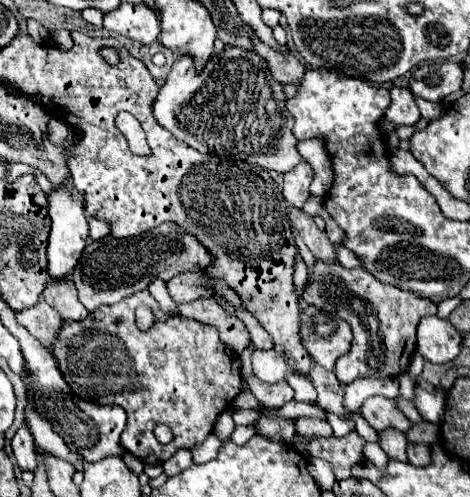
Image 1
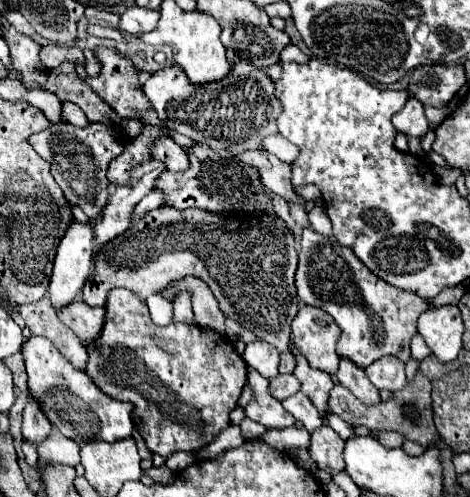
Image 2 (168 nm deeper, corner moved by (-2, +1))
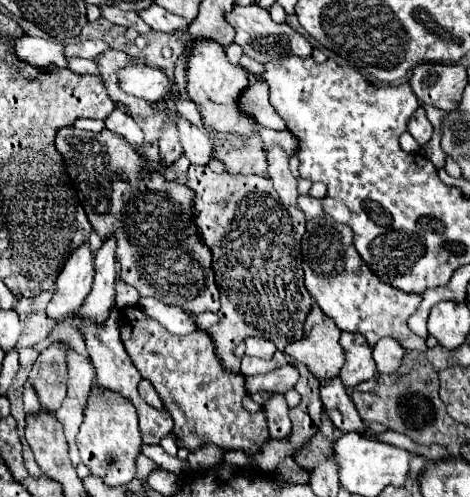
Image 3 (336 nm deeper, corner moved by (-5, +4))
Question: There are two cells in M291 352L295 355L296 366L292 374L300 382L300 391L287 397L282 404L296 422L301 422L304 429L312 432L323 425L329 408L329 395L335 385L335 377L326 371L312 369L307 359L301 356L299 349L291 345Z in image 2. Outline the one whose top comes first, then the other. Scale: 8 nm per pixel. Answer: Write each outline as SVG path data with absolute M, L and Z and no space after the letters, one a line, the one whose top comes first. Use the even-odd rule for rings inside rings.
M293 344L291 345L291 352L296 358L296 366L292 374L295 374L300 382L300 391L317 408L320 418L325 420L327 413L330 412L328 400L330 391L335 385L335 377L332 377L326 371L312 369L307 359L301 356L301 352Z
M302 391L287 397L282 404L283 408L293 415L297 423L301 422L303 428L307 431L312 432L323 425L324 420L320 418L319 411Z

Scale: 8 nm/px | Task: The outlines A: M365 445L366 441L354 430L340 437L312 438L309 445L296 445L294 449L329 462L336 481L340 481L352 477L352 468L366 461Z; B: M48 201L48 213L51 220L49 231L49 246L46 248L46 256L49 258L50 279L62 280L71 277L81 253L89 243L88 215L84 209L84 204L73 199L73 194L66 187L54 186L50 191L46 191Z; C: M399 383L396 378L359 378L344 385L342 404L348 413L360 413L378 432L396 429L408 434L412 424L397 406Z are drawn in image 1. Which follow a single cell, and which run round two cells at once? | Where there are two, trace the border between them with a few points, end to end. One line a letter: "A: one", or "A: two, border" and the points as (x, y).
A: one
B: one
C: two, border (394, 399), (383, 395), (372, 395), (360, 406), (360, 412)

